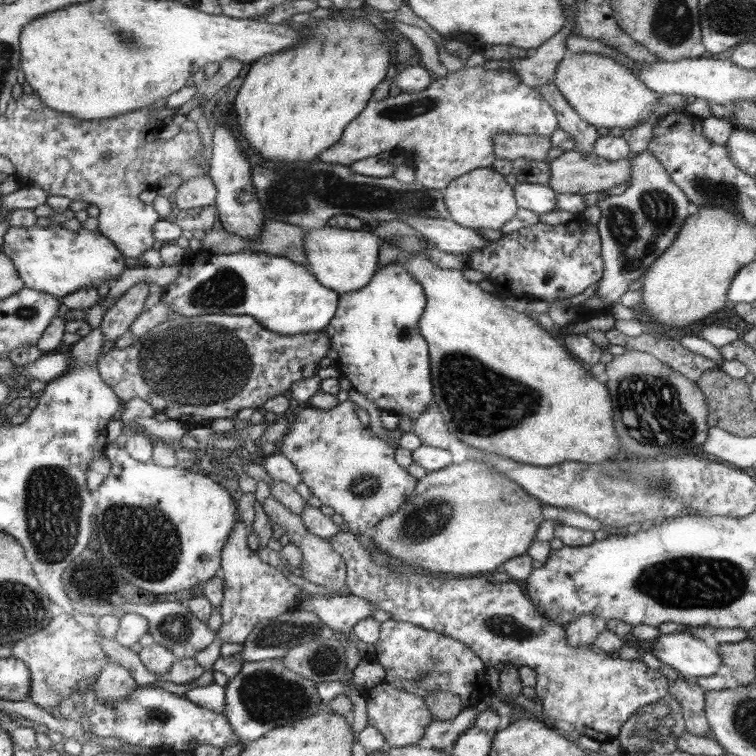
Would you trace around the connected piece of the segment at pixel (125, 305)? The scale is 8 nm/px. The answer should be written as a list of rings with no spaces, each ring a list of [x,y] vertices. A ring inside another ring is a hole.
[[[140,282],[132,286],[126,294],[106,310],[99,324],[103,342],[116,341],[122,334],[128,332],[135,318],[141,314],[148,295],[148,284]]]

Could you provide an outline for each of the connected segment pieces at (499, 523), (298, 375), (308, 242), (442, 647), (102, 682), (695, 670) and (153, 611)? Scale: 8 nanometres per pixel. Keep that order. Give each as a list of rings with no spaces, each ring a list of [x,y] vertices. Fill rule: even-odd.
[[[468,458],[461,464],[452,464],[441,468],[440,470],[428,471],[426,476],[423,476],[417,482],[417,488],[413,494],[406,500],[404,506],[398,509],[392,516],[386,516],[380,523],[369,533],[366,537],[369,542],[375,544],[379,551],[389,552],[399,563],[407,564],[408,567],[419,568],[422,572],[430,574],[438,574],[440,576],[454,575],[454,576],[479,576],[486,575],[488,572],[494,572],[498,566],[502,566],[510,559],[527,554],[528,546],[532,544],[536,530],[541,526],[545,520],[542,515],[542,506],[540,500],[536,497],[530,496],[516,481],[510,480],[510,477],[499,473],[492,465],[486,464],[484,461],[475,461]]]
[[[200,315],[200,316],[174,316],[158,326],[149,330],[148,333],[134,341],[132,345],[126,348],[112,347],[109,352],[100,354],[96,361],[96,370],[101,373],[106,384],[114,388],[115,392],[122,400],[132,400],[141,398],[151,404],[157,412],[166,414],[172,420],[178,420],[187,429],[194,426],[204,425],[211,418],[233,418],[242,408],[258,408],[268,400],[278,395],[286,394],[286,390],[300,379],[309,379],[316,375],[321,366],[320,362],[325,358],[330,350],[329,336],[322,331],[305,332],[305,334],[294,334],[292,336],[282,336],[277,332],[272,332],[264,325],[260,324],[253,316],[242,315]]]
[[[326,227],[304,232],[306,262],[310,272],[328,289],[342,296],[370,284],[380,267],[382,239],[362,230]]]
[[[394,619],[381,622],[374,652],[365,658],[384,667],[384,685],[424,698],[438,690],[453,692],[462,699],[466,708],[475,708],[485,700],[487,682],[484,677],[488,666],[481,657],[462,641],[422,628],[421,625]]]
[[[109,661],[105,670],[93,684],[98,699],[104,701],[120,701],[126,699],[137,686],[128,668],[120,666],[117,662]]]
[[[688,632],[660,633],[654,640],[650,641],[647,650],[652,652],[661,664],[671,666],[679,672],[680,676],[686,678],[695,679],[699,676],[712,676],[712,674],[718,672],[721,664],[721,656],[716,650],[709,648],[704,640],[700,640],[700,638]]]
[[[177,600],[174,602],[164,601],[154,604],[125,604],[132,608],[130,612],[138,613],[140,616],[148,619],[150,630],[149,635],[158,644],[165,646],[178,658],[195,658],[200,650],[208,648],[214,638],[217,638],[217,632],[211,630],[207,623],[198,620],[193,611],[184,602]]]

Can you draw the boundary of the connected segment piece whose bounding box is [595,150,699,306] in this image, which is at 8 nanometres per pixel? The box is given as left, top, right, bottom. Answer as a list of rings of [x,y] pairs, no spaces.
[[[648,150],[631,156],[630,178],[627,184],[622,194],[604,195],[597,203],[602,214],[598,229],[601,230],[602,257],[605,260],[605,267],[604,278],[600,280],[595,296],[602,299],[603,306],[611,306],[613,302],[618,302],[633,282],[640,281],[654,260],[658,260],[674,243],[688,217],[699,211],[699,207],[688,200],[687,194],[672,182],[662,163]]]

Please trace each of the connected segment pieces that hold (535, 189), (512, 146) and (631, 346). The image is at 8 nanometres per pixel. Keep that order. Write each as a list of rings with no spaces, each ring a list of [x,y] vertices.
[[[516,183],[516,195],[518,204],[536,215],[556,211],[558,207],[558,193],[548,185]]]
[[[499,134],[493,136],[493,151],[496,158],[502,160],[516,160],[517,158],[531,158],[532,160],[546,160],[548,150],[554,147],[549,136]]]
[[[614,327],[605,332],[610,344],[624,346],[628,350],[649,353],[657,360],[664,361],[670,368],[676,369],[696,383],[707,370],[717,369],[718,364],[710,358],[704,358],[688,350],[674,338],[656,338],[654,334],[642,333],[636,337],[624,335]]]

